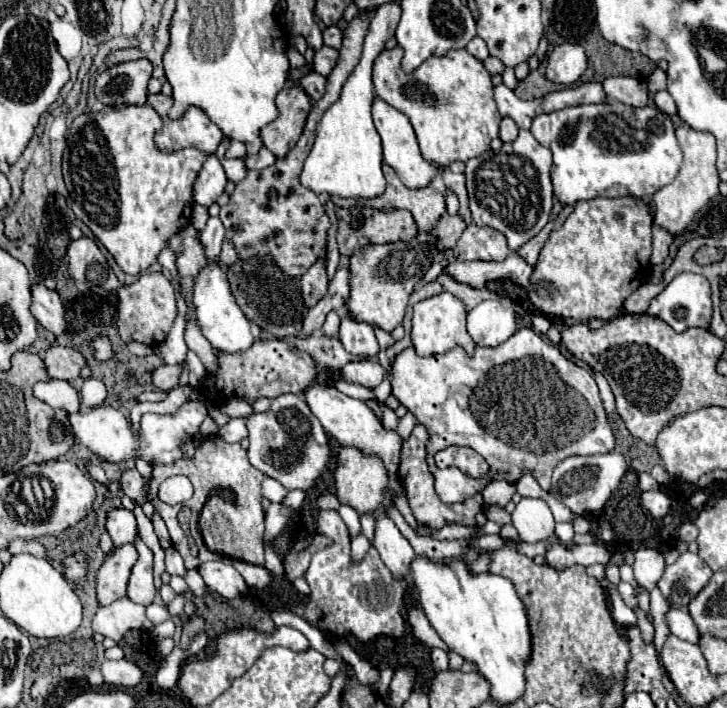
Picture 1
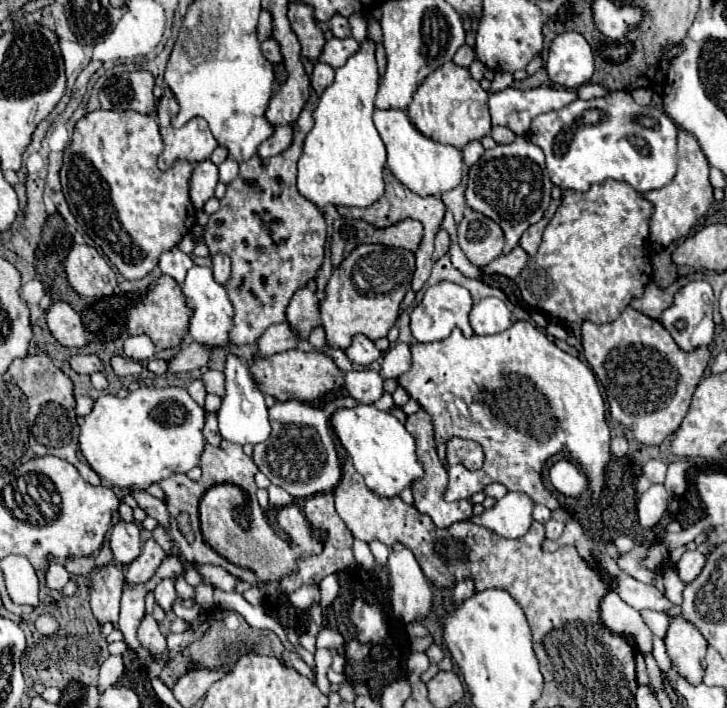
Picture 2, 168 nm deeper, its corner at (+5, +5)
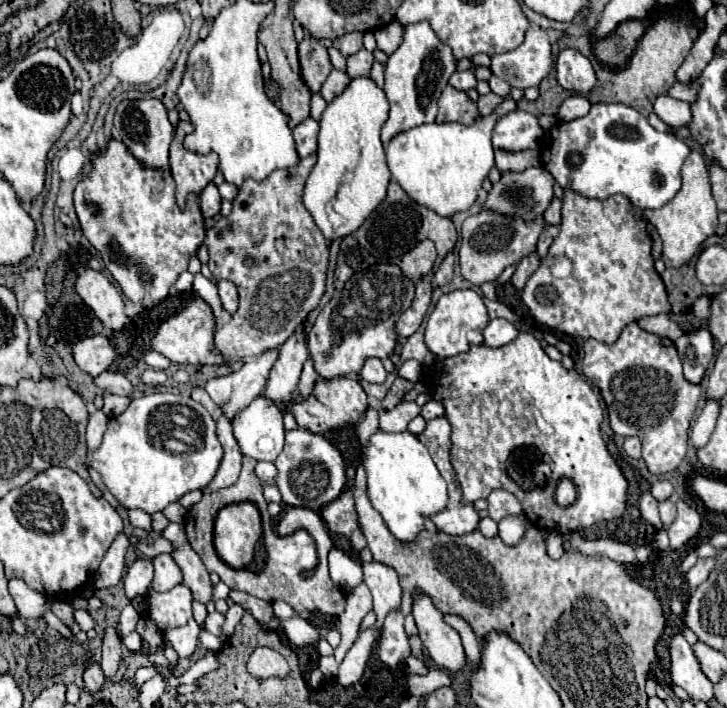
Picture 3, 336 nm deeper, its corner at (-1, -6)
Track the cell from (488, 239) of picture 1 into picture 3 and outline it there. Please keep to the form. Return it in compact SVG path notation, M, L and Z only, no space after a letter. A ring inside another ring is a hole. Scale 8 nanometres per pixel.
M482 210L474 216L468 216L462 224L462 246L460 246L460 268L462 276L472 284L480 286L484 282L496 282L502 270L510 264L518 264L526 254L536 250L540 232L544 230L544 220L526 224L524 220L506 218L490 210Z

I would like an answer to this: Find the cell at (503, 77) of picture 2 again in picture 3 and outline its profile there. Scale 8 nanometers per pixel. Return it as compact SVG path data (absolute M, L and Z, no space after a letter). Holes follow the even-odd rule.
M504 96L504 102L498 104L490 116L484 116L474 126L462 126L456 122L434 122L396 134L386 144L386 156L392 176L412 200L434 210L440 216L452 216L454 212L468 210L476 202L482 180L494 166L494 150L490 142L492 128L500 116L508 114L514 108L516 102L510 96Z

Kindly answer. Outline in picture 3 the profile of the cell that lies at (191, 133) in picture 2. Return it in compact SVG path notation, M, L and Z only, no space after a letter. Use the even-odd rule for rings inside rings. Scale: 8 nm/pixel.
M178 122L174 140L170 144L170 170L176 180L176 202L180 208L186 204L186 194L200 194L200 190L214 178L218 170L216 152L196 154L182 146L186 124L190 122Z

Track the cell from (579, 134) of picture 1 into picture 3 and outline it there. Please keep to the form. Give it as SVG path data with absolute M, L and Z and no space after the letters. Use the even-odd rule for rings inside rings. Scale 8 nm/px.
M618 102L618 104L594 104L586 116L570 120L570 122L558 122L550 130L546 130L546 134L544 134L544 148L542 148L542 164L544 164L544 168L548 168L548 172L554 176L554 180L562 188L570 188L570 190L574 190L574 192L578 192L578 194L582 194L586 198L608 198L612 194L624 194L626 198L630 198L630 202L636 208L646 210L646 208L662 208L664 204L668 204L676 196L676 192L680 188L680 166L682 166L682 162L684 162L684 158L688 154L690 154L690 148L680 138L676 138L670 132L658 132L658 130L654 130L650 126L650 122L648 122L646 116L642 116L638 110L634 110L634 108Z

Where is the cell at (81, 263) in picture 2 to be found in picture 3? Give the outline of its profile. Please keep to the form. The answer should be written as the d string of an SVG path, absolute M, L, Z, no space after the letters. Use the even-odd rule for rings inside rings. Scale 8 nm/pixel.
M84 268L76 280L76 292L106 328L120 330L130 322L130 318L124 314L122 294L102 272Z

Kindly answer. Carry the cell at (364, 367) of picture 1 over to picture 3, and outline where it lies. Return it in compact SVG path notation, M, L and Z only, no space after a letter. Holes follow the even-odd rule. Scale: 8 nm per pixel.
M368 406L362 420L356 424L356 432L358 432L358 438L362 444L364 444L364 440L368 440L368 436L372 436L372 432L376 432L378 418L380 418L380 412L376 408Z

